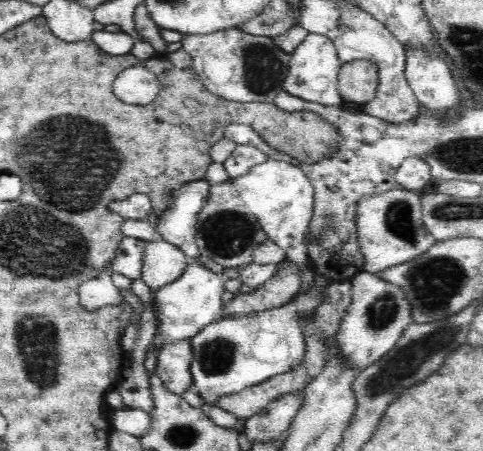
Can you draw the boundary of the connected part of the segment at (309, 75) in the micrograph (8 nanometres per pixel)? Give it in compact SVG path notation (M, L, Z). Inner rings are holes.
M308 33L304 41L294 49L291 55L289 71L283 83L283 91L307 103L316 103L323 107L341 107L346 105L338 87L340 60L334 42L324 35Z

